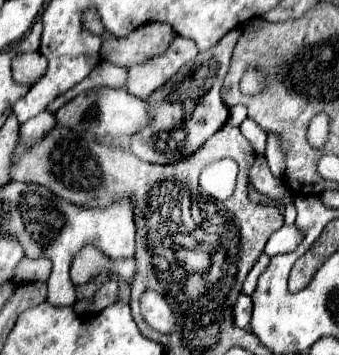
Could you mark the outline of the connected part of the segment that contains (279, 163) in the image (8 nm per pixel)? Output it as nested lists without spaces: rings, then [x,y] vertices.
[[[270,134],[270,144],[268,144],[268,152],[266,152],[266,160],[270,164],[270,170],[276,178],[284,176],[286,170],[286,154],[282,150],[282,140],[278,134]]]

